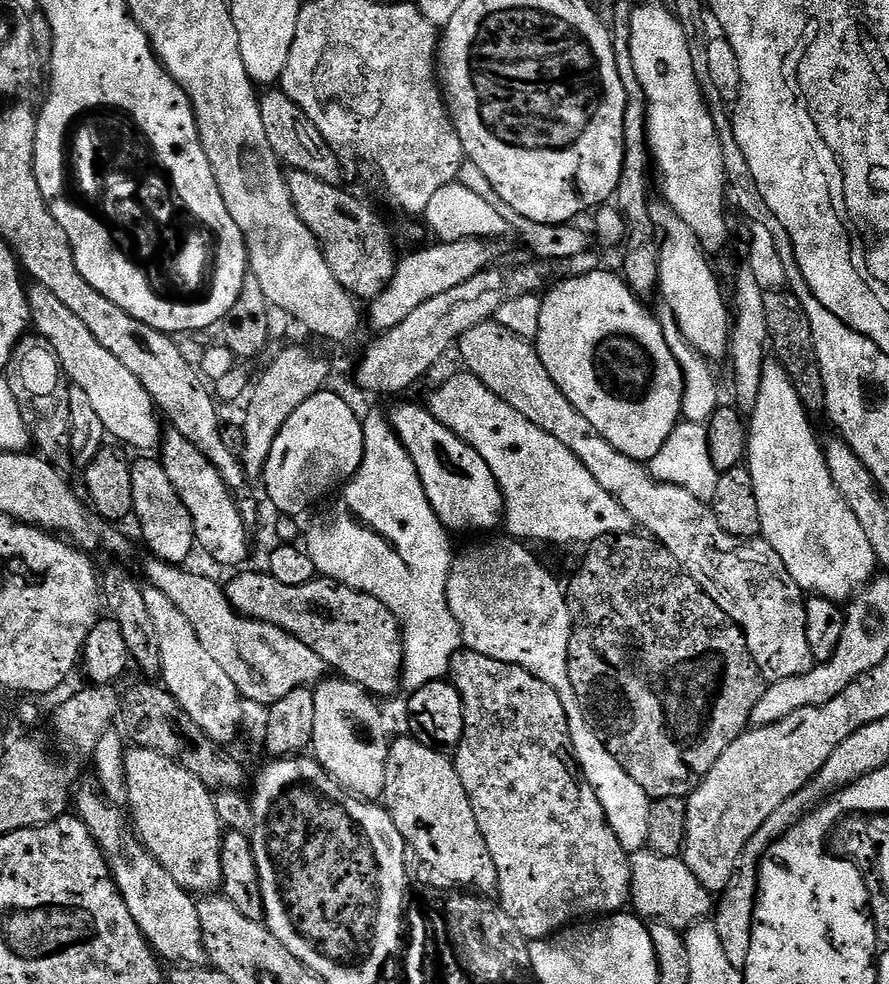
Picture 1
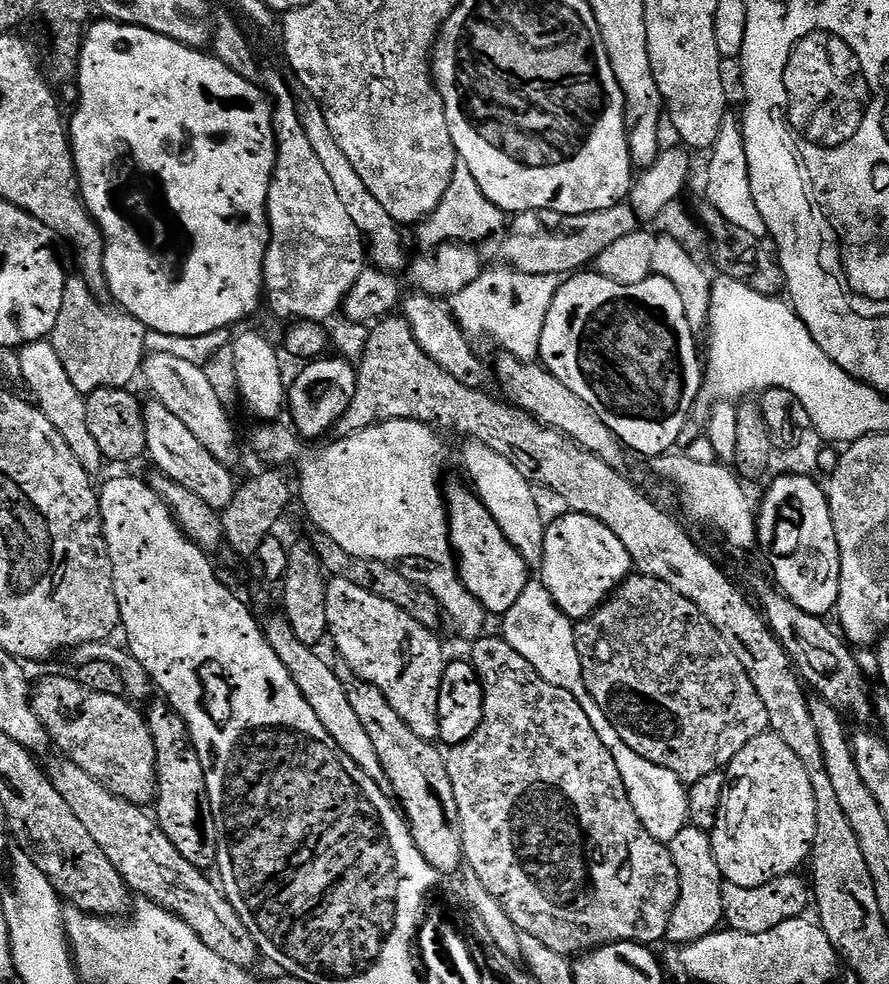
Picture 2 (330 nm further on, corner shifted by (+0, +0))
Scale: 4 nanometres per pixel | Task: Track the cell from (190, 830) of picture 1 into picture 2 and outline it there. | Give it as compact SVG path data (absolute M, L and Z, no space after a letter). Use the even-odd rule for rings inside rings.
M48 676L37 684L35 681L30 692L32 709L48 732L49 741L118 798L151 805L156 798L156 751L145 713L124 696L91 692L68 676Z

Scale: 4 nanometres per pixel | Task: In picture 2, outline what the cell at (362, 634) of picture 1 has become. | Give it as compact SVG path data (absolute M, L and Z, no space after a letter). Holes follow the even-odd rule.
M345 580L327 581L326 618L331 639L336 639L336 649L354 674L366 682L378 686L384 692L386 702L418 734L418 738L435 741L438 737L438 694L444 677L444 648L437 633L422 626L398 610L394 602L354 586Z

